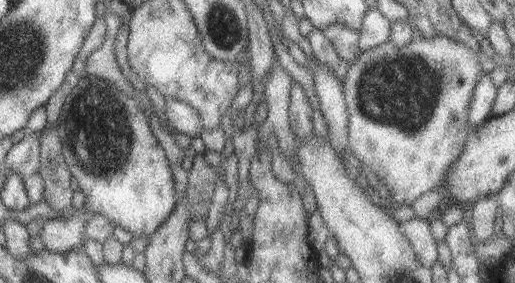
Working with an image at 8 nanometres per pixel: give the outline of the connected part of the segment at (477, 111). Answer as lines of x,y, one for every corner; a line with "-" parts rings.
484,73
481,77
478,77
475,91
472,91
472,98
468,103
468,111
466,111
468,124
472,127
479,127
493,117
490,109
494,103
496,91
496,87
487,74

